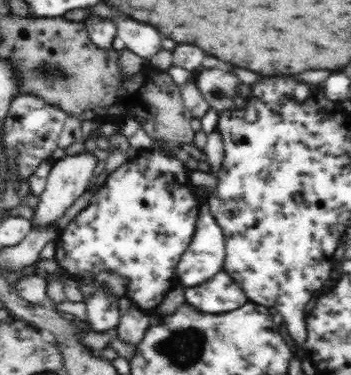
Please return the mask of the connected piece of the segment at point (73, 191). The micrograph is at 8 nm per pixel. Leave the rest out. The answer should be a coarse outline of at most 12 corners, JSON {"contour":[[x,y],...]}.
{"contour":[[94,150],[59,159],[32,226],[59,220],[89,186]]}

